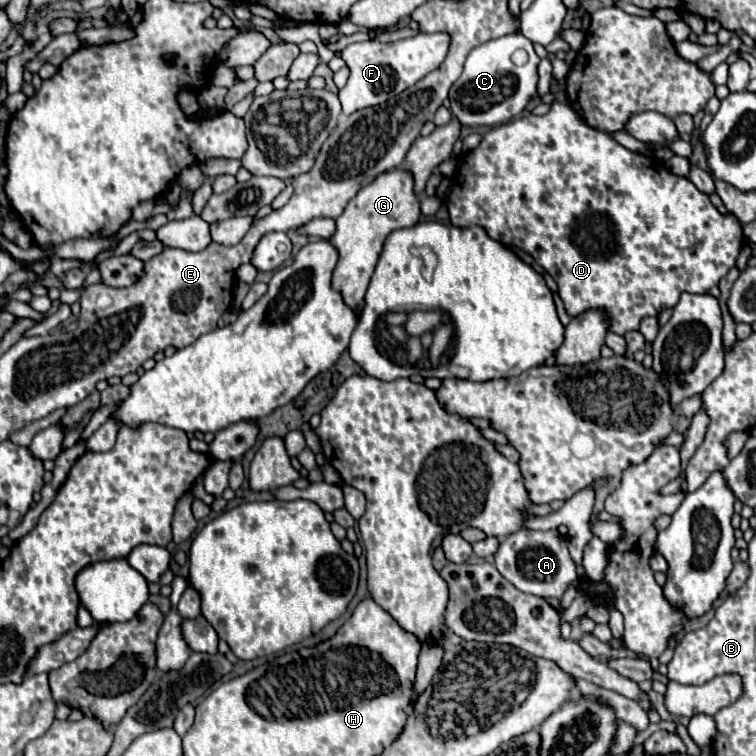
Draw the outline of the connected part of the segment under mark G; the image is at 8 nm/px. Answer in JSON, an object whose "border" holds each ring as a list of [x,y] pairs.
{"border":[[[397,168],[391,172],[383,172],[371,184],[363,186],[357,196],[347,204],[345,212],[335,220],[337,228],[329,242],[339,254],[337,266],[333,270],[333,288],[343,296],[343,302],[361,316],[365,304],[365,290],[383,250],[387,236],[393,230],[409,228],[419,222],[419,200],[413,192],[413,178],[407,170]]]}

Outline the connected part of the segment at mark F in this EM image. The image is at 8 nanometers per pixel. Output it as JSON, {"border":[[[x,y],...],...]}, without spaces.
{"border":[[[421,32],[413,38],[405,38],[391,44],[383,44],[377,40],[349,44],[341,54],[351,70],[347,86],[339,90],[343,112],[353,114],[355,110],[383,104],[387,100],[387,92],[391,96],[401,94],[403,90],[413,86],[417,80],[425,78],[429,72],[439,68],[439,64],[445,60],[445,54],[449,50],[449,42],[451,38],[445,32],[433,32],[433,34]]]}

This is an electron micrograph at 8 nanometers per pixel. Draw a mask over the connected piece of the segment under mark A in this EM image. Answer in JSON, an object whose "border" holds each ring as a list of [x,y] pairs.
{"border":[[[523,528],[509,534],[495,554],[495,566],[501,576],[507,578],[515,588],[543,598],[561,598],[563,592],[579,580],[575,562],[571,560],[567,550],[567,542],[557,530],[535,532]]]}

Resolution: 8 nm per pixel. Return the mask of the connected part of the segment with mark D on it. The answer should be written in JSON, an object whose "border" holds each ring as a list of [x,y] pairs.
{"border":[[[553,102],[549,114],[545,114],[545,116],[527,114],[519,120],[505,122],[505,124],[489,130],[475,150],[463,154],[459,160],[459,174],[453,178],[453,186],[447,196],[447,208],[451,214],[453,226],[465,228],[465,226],[477,224],[489,234],[489,238],[493,238],[501,244],[517,246],[517,248],[525,250],[527,254],[531,254],[535,258],[535,262],[539,266],[543,266],[555,278],[555,282],[559,286],[559,296],[561,296],[569,316],[579,316],[581,312],[585,312],[589,308],[601,308],[611,318],[611,332],[615,332],[615,334],[639,330],[641,318],[657,316],[661,310],[673,308],[677,304],[681,292],[693,292],[693,294],[709,292],[735,266],[737,256],[743,248],[741,222],[733,214],[727,214],[727,216],[719,214],[719,210],[711,204],[709,196],[699,192],[697,186],[689,178],[671,174],[663,164],[659,164],[657,158],[631,152],[625,146],[621,146],[619,142],[615,142],[609,134],[605,134],[601,130],[593,130],[591,126],[585,126],[585,122],[581,122],[579,114],[569,104],[561,104],[561,102]]]}

